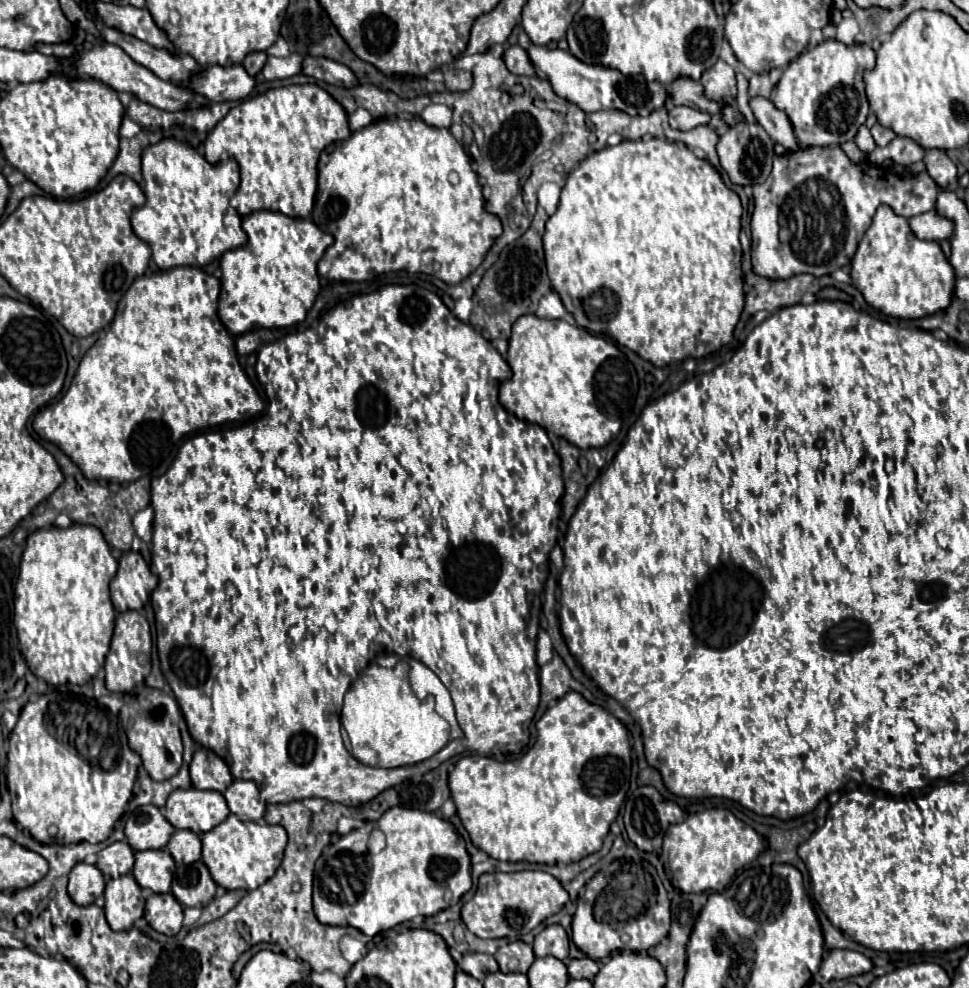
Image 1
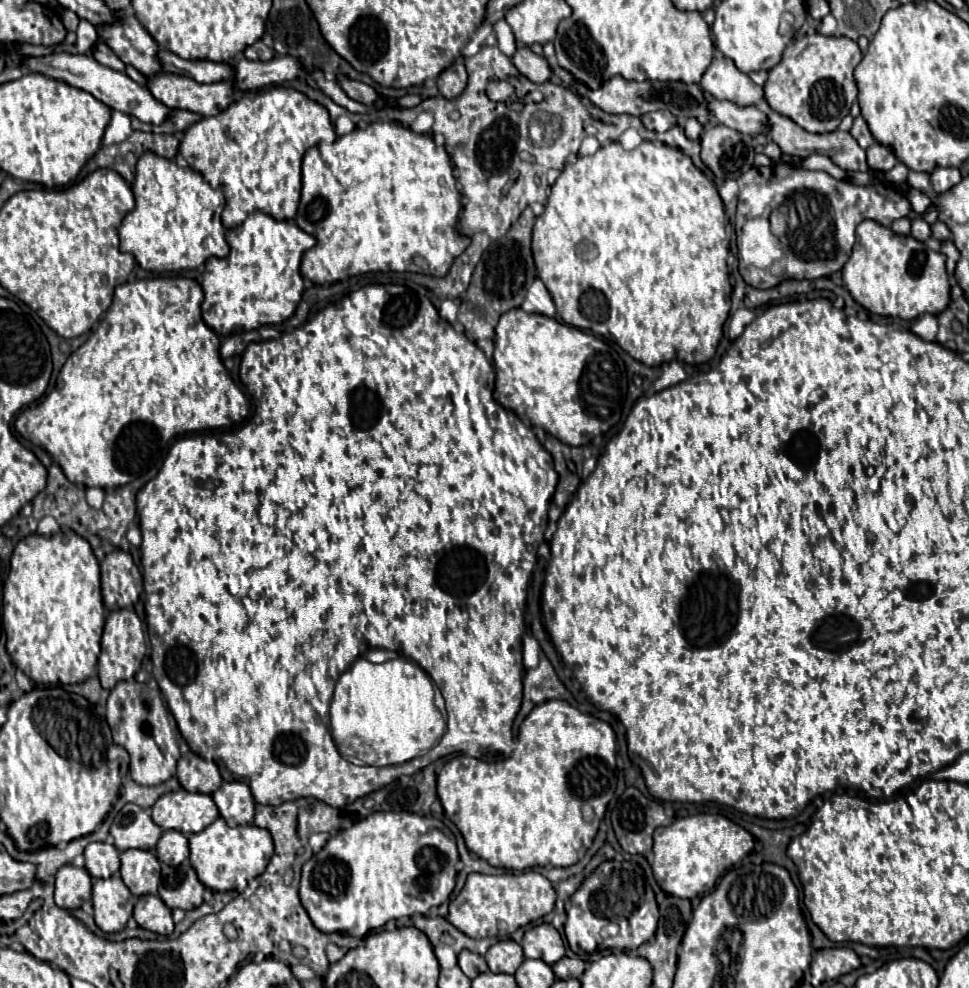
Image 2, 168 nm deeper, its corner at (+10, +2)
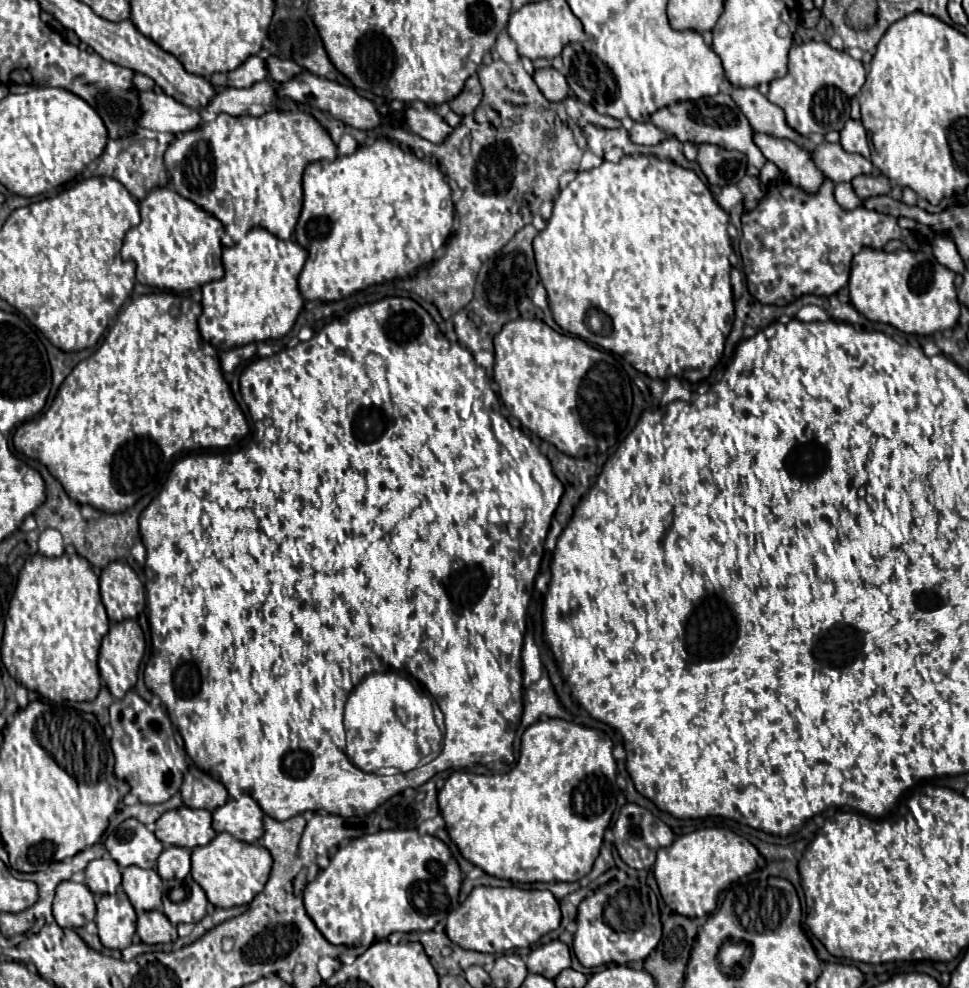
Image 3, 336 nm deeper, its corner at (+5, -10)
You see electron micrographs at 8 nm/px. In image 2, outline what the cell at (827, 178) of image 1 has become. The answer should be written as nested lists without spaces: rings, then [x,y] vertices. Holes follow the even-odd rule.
[[[775,162],[771,166],[751,168],[739,182],[739,204],[737,204],[737,248],[739,248],[739,270],[743,280],[755,288],[773,288],[783,280],[815,280],[831,276],[841,270],[853,248],[853,234],[857,224],[871,216],[871,220],[891,226],[893,220],[909,216],[911,204],[905,194],[889,184],[885,186],[859,186],[849,180],[835,180],[827,172],[795,168],[787,162]]]

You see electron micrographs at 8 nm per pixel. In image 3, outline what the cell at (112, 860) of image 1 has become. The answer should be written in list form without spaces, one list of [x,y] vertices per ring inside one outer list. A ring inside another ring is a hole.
[[[110,856],[92,860],[86,866],[86,886],[94,894],[114,894],[120,886],[120,866]]]

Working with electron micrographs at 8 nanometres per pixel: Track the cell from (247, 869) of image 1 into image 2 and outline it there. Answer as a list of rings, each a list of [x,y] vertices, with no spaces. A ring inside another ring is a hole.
[[[217,818],[205,830],[189,836],[189,850],[199,880],[211,890],[225,892],[243,888],[247,880],[263,874],[273,856],[273,838],[265,828],[253,824],[231,828],[223,818]]]

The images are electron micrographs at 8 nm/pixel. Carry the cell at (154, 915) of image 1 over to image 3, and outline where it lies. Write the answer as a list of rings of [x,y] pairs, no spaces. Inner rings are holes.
[[[158,910],[142,912],[136,922],[136,932],[144,944],[168,944],[178,938],[176,926]]]

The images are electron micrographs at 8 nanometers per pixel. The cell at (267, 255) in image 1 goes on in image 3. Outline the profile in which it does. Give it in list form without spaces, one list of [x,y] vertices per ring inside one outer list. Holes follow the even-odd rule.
[[[264,228],[250,230],[236,246],[224,248],[224,278],[202,286],[202,316],[198,330],[218,352],[232,350],[250,342],[284,338],[304,300],[298,292],[298,276],[306,262],[306,250],[294,240],[280,240]]]

